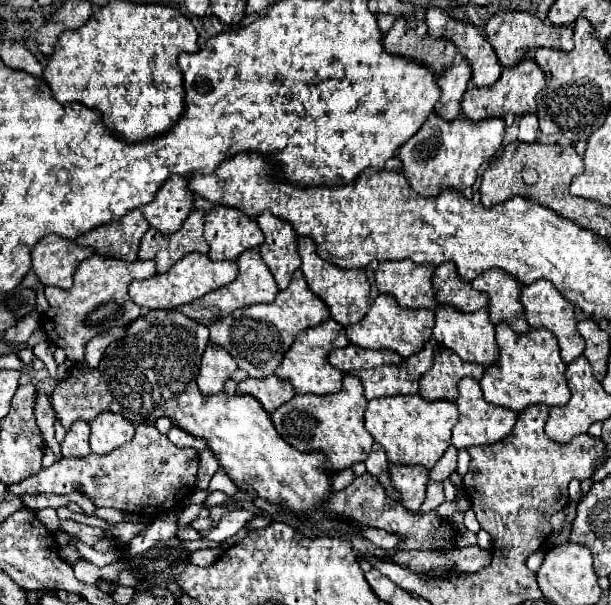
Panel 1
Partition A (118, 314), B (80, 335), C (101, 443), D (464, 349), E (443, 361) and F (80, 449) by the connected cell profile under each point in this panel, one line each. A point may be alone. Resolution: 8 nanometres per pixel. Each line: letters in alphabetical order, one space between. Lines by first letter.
A B
C
D
E
F

